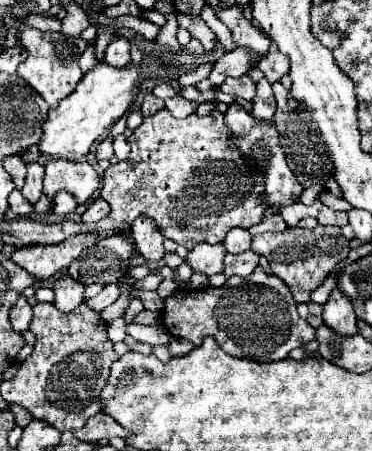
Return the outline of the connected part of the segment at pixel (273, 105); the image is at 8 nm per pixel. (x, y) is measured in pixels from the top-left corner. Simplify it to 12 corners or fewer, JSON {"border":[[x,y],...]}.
{"border":[[267,79],[257,83],[253,117],[273,119],[277,101]]}

